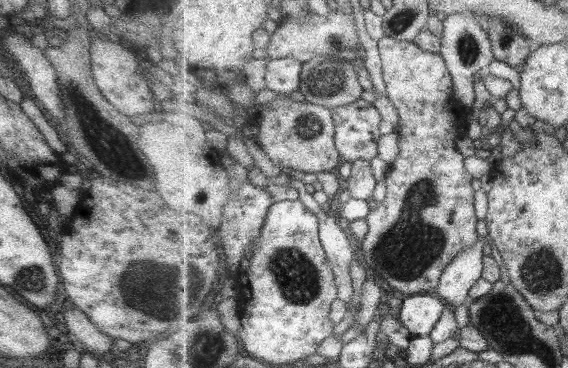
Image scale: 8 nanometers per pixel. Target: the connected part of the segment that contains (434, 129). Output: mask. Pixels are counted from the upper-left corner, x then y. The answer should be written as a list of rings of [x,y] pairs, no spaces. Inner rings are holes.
[[[383,37],[378,42],[382,59],[382,72],[387,81],[386,93],[399,111],[399,125],[396,127],[400,152],[385,175],[388,187],[387,197],[369,212],[367,223],[369,233],[362,243],[362,261],[370,274],[385,280],[401,293],[427,294],[435,292],[447,266],[467,246],[479,240],[476,191],[471,185],[473,177],[465,169],[465,155],[457,151],[457,137],[467,132],[469,110],[454,98],[454,81],[445,59],[441,54],[418,47],[411,41],[399,41]]]

